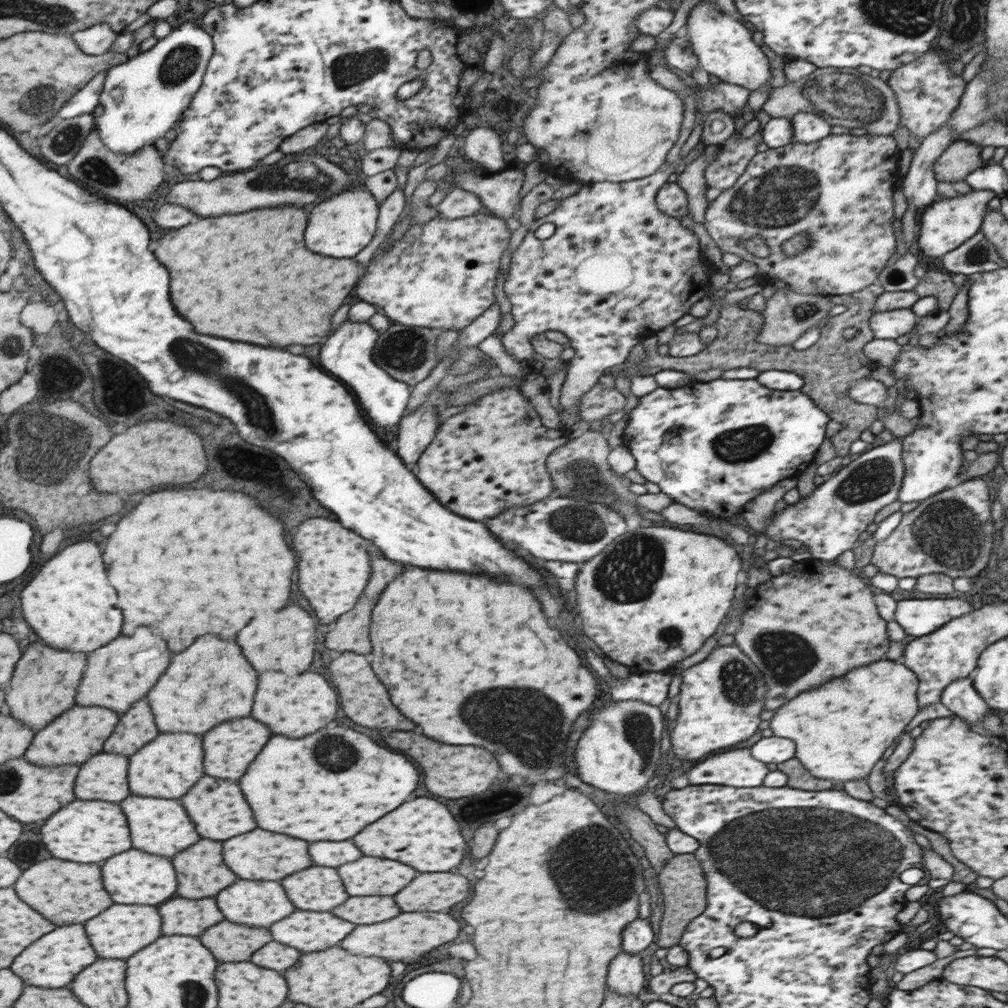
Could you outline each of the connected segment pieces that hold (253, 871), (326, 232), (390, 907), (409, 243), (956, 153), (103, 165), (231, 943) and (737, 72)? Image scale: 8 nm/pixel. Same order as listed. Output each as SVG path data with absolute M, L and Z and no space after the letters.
M256 828L256 832L236 836L236 840L232 838L223 841L223 856L226 858L228 869L244 880L280 881L285 876L312 866L308 844L304 840L294 840L290 836L274 834L260 828Z
M365 185L350 188L338 196L332 196L320 202L310 218L306 228L306 246L312 252L332 256L332 258L352 258L366 248L376 234L376 220L379 217L379 202Z
M349 896L340 906L333 908L332 912L356 926L396 918L400 914L400 908L396 906L394 898L388 896Z
M484 213L445 220L435 216L426 224L410 225L398 240L385 240L386 249L377 251L376 257L357 282L356 294L373 304L391 322L404 326L419 326L434 330L466 328L495 303L494 284L499 271L502 252L508 248L510 229L505 219Z
M958 140L934 163L937 182L960 182L971 172L985 165L980 157L982 148L969 141Z
M94 125L67 168L79 183L84 184L85 187L90 186L96 194L110 196L122 202L132 202L132 200L146 200L162 184L164 162L152 145L142 147L132 154L111 151L103 143L99 130Z
M226 918L204 932L204 945L211 949L219 962L251 960L256 951L272 940L272 933L268 929L246 927Z
M699 1L690 10L686 26L688 43L696 55L699 66L708 74L717 76L724 83L746 87L749 92L770 85L768 57L752 39L752 32L742 24L742 20L721 13L714 3Z

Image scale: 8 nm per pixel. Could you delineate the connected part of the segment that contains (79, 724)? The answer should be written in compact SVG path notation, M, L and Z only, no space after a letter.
M76 706L68 716L60 716L52 728L46 728L44 732L38 732L26 750L24 758L32 760L32 764L38 766L62 766L62 764L84 764L92 759L94 754L103 752L104 743L111 738L115 726L118 724L119 715L113 710L100 708L82 708Z

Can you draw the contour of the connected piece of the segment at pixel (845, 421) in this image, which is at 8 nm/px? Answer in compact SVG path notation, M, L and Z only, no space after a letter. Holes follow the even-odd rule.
M874 282L860 292L854 292L848 295L831 295L834 304L844 304L847 306L846 311L838 316L830 317L828 322L821 328L820 338L810 349L796 350L788 345L767 345L757 341L757 334L761 328L754 328L756 322L763 322L763 312L750 310L748 312L748 322L736 322L730 324L722 318L722 326L717 328L718 335L706 349L702 349L698 354L687 357L673 357L670 355L660 355L658 352L658 337L654 334L645 337L641 343L646 350L646 356L638 368L625 360L622 364L605 370L603 374L612 374L616 376L619 372L628 377L630 375L653 375L661 370L679 370L686 372L691 376L702 370L710 368L722 368L722 370L732 370L732 368L756 368L760 373L768 370L792 371L794 374L801 376L804 385L800 392L806 394L816 407L820 408L827 414L829 419L842 425L843 430L831 438L832 445L836 449L836 457L843 458L847 456L852 443L860 438L860 434L868 429L874 421L877 420L877 408L873 405L865 405L854 402L848 396L848 388L867 377L871 377L871 372L876 368L876 363L863 353L865 344L873 339L873 330L869 325L869 318L873 315L873 308L876 299L884 294L884 288L879 282ZM846 328L858 328L858 333L854 339L844 339L842 332Z

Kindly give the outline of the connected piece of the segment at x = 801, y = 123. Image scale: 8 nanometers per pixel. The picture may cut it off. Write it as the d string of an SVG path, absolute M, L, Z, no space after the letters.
M817 110L812 113L800 111L790 119L793 124L794 143L818 142L826 138L832 128Z

